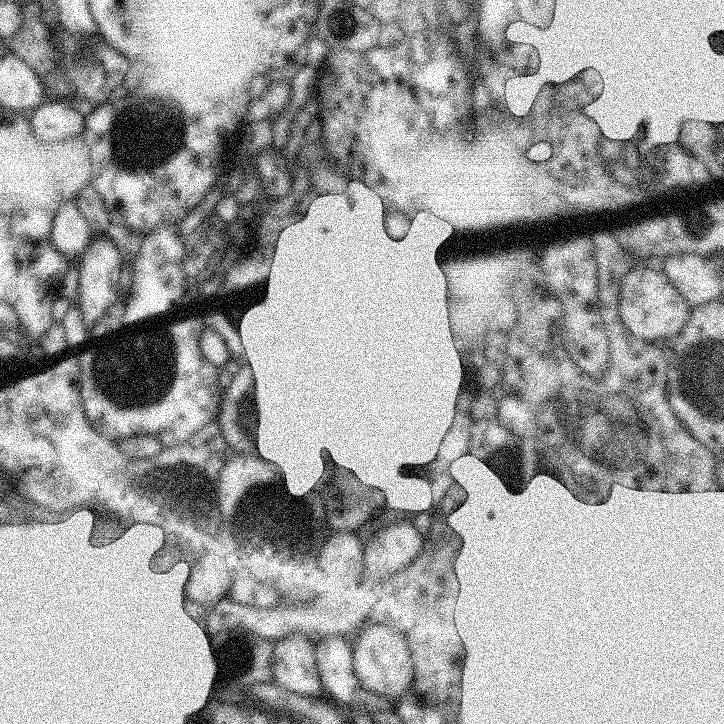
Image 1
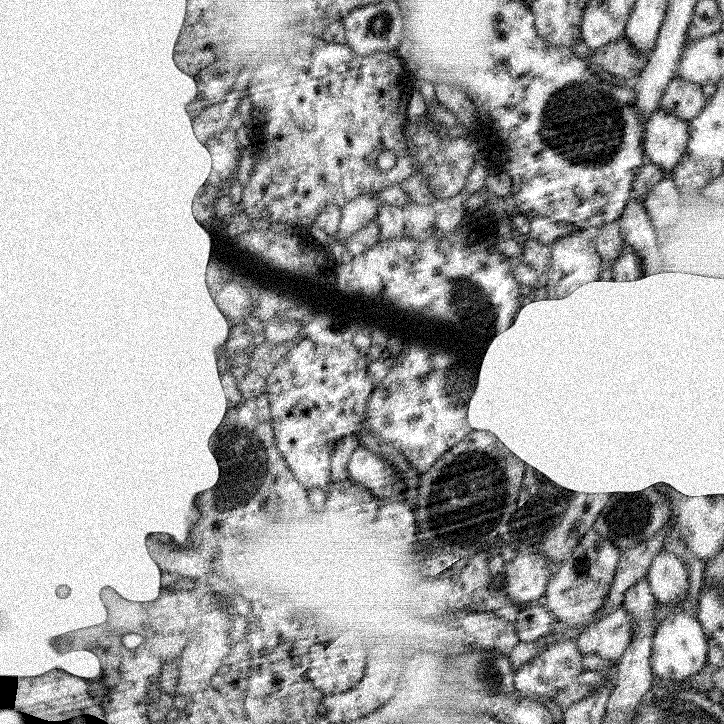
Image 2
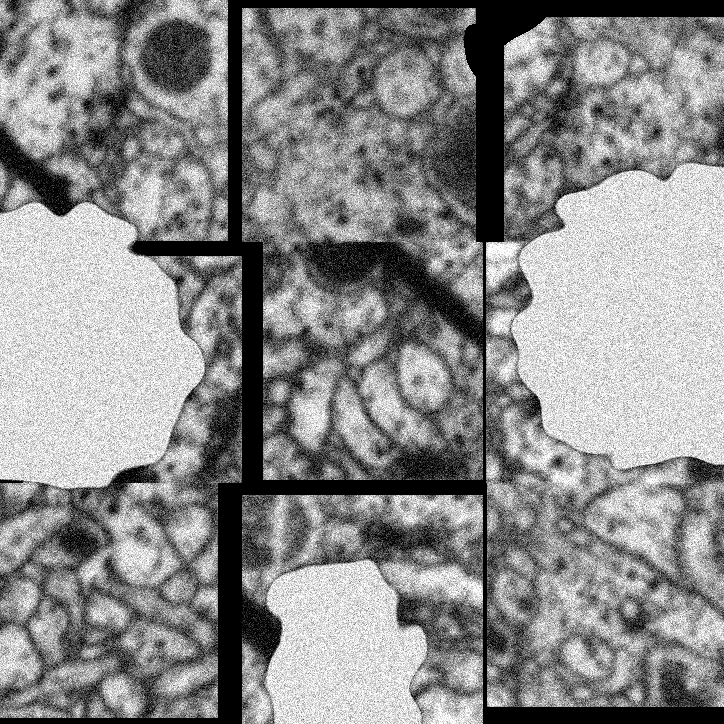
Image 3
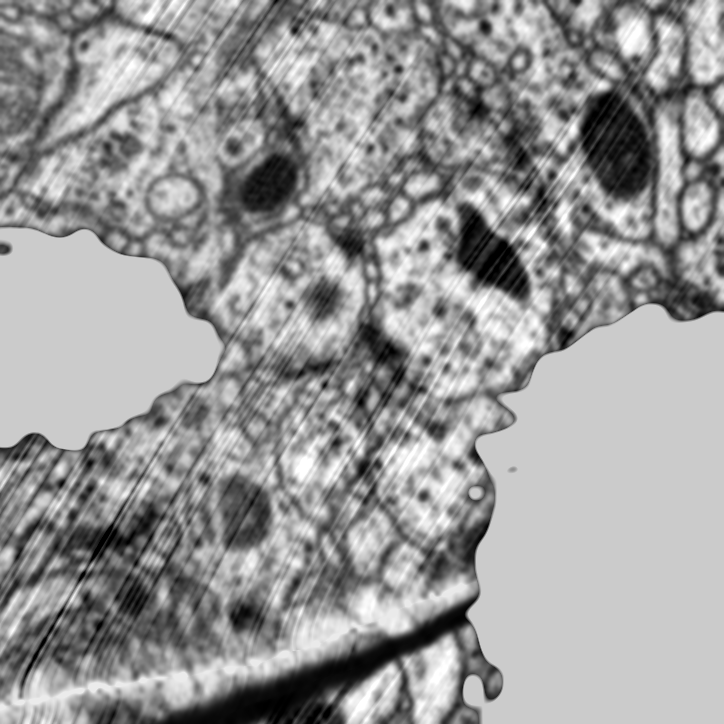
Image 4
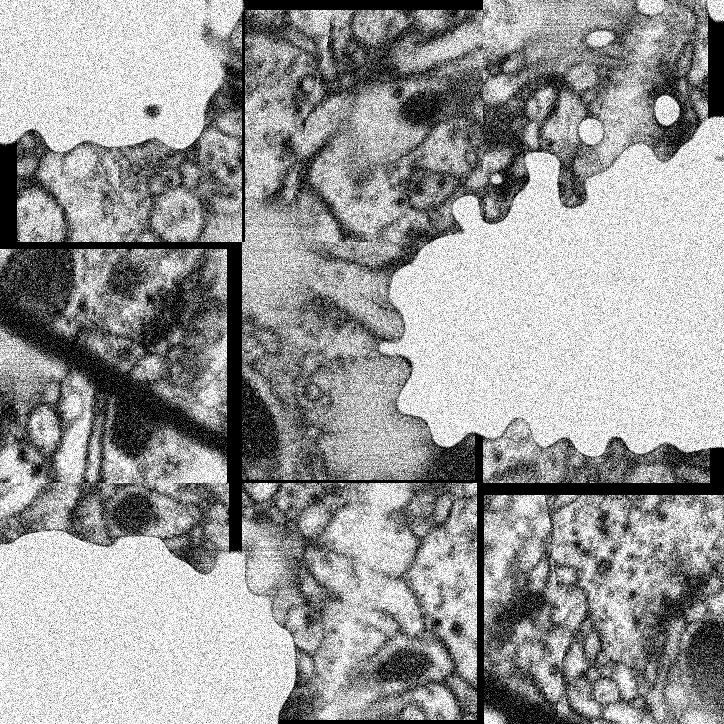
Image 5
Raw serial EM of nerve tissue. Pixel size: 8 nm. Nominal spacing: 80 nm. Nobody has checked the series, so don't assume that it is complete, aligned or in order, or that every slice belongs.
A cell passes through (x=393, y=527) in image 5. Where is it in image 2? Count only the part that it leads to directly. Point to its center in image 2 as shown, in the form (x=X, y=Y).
(x=528, y=578)

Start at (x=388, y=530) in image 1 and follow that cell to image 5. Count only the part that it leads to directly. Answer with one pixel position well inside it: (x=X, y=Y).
(x=177, y=216)

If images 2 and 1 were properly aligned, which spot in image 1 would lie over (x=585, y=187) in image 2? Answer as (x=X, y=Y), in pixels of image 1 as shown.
(x=143, y=199)

